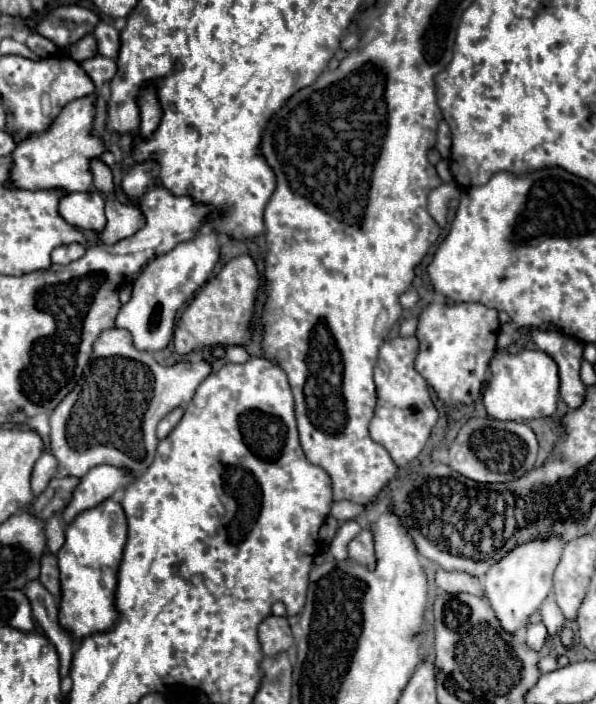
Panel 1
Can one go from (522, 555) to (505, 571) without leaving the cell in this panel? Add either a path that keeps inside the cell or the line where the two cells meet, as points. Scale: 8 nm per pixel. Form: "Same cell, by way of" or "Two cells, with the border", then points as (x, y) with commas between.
Same cell, by way of (519, 570)

